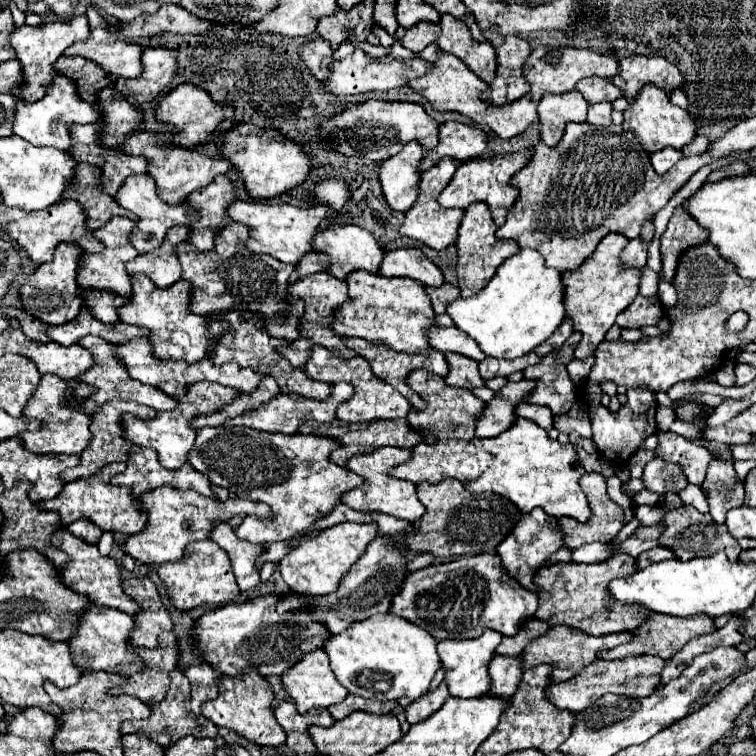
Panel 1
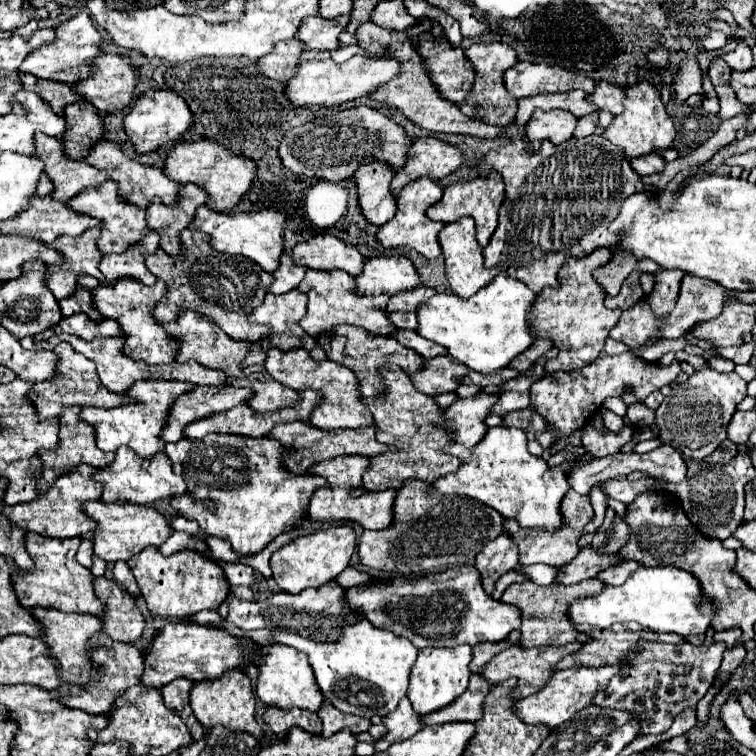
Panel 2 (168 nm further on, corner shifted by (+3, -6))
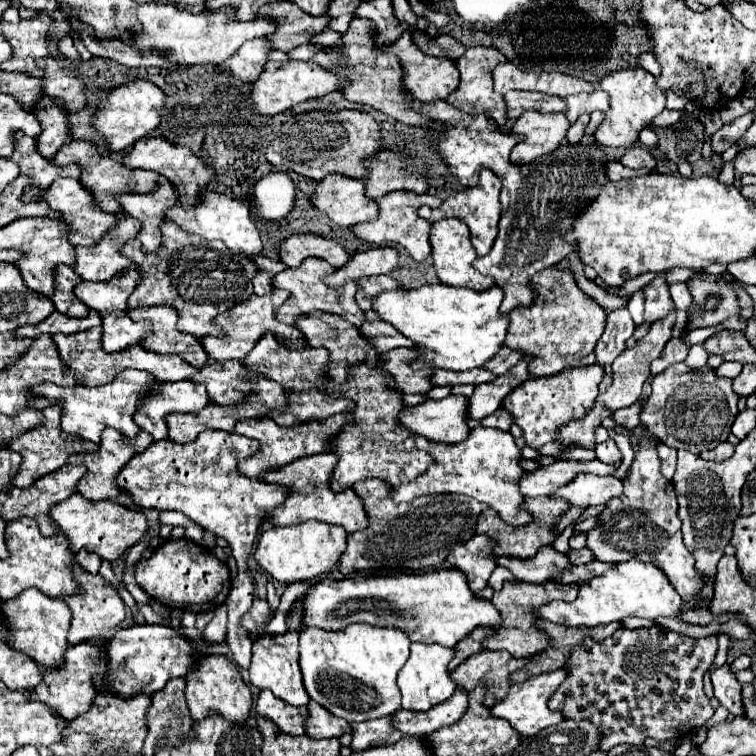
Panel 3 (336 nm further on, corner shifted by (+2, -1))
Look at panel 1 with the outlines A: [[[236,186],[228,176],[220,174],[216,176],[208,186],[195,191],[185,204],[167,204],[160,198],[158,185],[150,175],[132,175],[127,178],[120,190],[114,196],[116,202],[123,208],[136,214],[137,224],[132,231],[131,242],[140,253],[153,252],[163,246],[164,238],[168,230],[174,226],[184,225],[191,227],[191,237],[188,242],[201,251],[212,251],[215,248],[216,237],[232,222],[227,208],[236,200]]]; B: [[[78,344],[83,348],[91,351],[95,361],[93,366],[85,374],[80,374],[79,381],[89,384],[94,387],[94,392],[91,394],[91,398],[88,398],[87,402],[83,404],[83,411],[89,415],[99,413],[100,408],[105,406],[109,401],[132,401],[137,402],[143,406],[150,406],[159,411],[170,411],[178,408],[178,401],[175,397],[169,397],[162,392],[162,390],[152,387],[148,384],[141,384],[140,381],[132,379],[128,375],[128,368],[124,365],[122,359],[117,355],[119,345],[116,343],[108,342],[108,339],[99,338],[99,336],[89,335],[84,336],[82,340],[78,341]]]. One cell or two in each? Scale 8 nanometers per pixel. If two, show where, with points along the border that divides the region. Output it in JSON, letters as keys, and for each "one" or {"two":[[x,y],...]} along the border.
{"A":{"two":[[187,204],[192,204],[199,211],[200,215],[200,218],[190,226]]},"B":"one"}

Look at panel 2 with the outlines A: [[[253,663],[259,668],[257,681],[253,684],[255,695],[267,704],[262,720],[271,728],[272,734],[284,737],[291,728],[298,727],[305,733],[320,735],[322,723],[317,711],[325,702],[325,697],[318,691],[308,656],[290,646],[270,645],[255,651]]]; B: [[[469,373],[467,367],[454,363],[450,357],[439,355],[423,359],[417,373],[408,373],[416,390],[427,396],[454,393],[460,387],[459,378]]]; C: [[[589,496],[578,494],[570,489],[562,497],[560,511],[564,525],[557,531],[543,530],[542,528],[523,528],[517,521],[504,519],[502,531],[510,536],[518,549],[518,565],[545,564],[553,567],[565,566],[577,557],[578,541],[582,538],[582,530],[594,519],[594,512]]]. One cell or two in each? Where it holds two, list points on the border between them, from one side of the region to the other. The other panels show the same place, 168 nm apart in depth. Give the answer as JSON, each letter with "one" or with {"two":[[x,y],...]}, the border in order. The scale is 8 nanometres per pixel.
{"A":{"two":[[267,705],[272,704],[281,708],[300,707],[316,712]]},"B":"one","C":"one"}

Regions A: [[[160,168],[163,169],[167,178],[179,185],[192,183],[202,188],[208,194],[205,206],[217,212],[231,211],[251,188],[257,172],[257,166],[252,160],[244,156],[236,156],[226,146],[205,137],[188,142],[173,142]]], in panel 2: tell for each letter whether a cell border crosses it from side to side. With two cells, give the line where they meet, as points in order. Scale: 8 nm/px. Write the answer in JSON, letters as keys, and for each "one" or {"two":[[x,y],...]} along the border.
{"A":"one"}

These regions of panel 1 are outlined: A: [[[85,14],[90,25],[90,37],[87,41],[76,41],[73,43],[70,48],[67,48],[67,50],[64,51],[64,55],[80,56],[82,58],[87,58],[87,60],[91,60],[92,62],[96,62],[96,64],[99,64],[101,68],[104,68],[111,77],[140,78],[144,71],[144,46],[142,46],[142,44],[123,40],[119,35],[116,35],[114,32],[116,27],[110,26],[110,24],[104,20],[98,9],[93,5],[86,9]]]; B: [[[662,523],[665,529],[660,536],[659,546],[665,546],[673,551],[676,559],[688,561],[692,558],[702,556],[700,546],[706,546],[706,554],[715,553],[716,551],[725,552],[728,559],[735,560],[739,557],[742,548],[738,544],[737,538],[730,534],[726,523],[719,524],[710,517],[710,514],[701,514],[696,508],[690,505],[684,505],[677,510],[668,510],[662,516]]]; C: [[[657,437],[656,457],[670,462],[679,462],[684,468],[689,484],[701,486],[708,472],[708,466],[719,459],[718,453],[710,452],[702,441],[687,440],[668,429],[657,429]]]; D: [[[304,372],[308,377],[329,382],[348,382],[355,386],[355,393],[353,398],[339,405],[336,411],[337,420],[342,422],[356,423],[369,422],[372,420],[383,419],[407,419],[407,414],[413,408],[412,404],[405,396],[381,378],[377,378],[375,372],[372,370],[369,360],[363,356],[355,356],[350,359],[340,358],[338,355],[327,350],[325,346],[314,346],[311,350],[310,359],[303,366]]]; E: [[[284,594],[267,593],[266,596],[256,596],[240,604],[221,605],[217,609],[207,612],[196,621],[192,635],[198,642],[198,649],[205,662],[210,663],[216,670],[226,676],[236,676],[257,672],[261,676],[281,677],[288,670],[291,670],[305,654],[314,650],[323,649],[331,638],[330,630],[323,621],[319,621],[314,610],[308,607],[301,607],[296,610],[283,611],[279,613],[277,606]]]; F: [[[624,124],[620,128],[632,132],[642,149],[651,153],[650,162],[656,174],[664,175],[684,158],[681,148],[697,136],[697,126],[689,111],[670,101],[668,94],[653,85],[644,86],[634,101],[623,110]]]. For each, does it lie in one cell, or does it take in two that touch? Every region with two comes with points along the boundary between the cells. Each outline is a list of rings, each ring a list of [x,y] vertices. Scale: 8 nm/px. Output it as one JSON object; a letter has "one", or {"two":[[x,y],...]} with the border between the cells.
{"A":"one","B":"one","C":"one","D":"one","E":"one","F":{"two":[[679,149],[667,146],[651,153]]}}

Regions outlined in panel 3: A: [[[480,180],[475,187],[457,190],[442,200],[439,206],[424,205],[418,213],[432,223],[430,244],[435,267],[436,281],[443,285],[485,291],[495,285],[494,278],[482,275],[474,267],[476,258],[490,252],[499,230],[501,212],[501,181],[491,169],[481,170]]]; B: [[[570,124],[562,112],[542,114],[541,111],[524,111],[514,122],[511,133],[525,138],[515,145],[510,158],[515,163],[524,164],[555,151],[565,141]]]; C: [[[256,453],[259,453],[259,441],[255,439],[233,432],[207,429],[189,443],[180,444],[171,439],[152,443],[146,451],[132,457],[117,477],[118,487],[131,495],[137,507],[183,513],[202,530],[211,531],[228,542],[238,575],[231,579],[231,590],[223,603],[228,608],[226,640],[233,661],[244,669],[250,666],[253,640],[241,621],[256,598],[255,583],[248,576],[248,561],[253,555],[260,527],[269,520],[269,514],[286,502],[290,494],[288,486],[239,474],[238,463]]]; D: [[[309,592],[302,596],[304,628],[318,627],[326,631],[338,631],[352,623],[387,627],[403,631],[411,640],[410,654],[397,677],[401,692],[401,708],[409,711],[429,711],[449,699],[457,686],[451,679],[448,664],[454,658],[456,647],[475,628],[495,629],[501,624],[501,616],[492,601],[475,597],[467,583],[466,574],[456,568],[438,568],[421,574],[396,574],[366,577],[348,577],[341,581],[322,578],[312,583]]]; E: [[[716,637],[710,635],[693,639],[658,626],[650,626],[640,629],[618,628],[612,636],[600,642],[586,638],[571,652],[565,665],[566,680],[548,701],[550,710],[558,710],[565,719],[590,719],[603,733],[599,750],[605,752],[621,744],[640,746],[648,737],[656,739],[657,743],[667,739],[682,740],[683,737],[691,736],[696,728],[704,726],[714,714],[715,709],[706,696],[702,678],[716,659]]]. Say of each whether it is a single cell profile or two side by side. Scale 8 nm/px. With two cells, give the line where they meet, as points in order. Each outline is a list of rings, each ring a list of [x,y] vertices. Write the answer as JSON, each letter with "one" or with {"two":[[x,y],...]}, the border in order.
{"A":{"two":[[432,224],[444,217],[457,217],[469,229],[471,245],[478,255]]},"B":"one","C":"one","D":{"two":[[411,642],[434,642],[452,648]]},"E":"one"}

